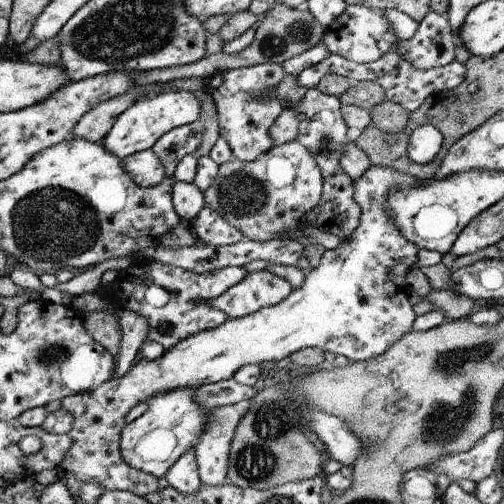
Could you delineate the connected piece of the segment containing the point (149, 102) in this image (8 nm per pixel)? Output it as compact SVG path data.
M172 90L153 97L142 98L117 116L112 128L103 138L102 144L110 153L123 159L137 152L151 149L154 143L167 132L198 121L200 112L200 102L190 91Z

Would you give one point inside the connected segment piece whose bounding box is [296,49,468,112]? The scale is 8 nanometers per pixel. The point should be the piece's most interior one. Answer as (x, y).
(403, 83)

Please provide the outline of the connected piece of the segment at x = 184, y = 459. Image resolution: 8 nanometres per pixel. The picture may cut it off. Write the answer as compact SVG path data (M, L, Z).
M190 449L182 454L173 467L169 468L163 482L181 493L193 493L202 484L194 450Z

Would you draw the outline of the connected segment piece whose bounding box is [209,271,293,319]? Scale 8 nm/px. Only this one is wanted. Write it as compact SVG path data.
M259 271L247 274L209 305L222 309L230 319L235 319L274 306L292 291L290 283L283 277L270 271Z

